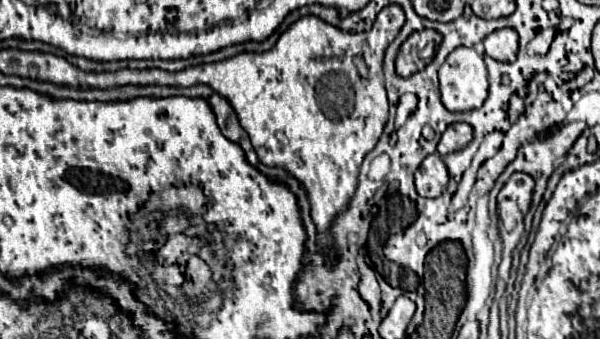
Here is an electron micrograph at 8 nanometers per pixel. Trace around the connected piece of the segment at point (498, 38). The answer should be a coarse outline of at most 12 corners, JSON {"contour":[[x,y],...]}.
{"contour":[[501,28],[485,40],[485,54],[497,62],[517,56],[517,32]]}

